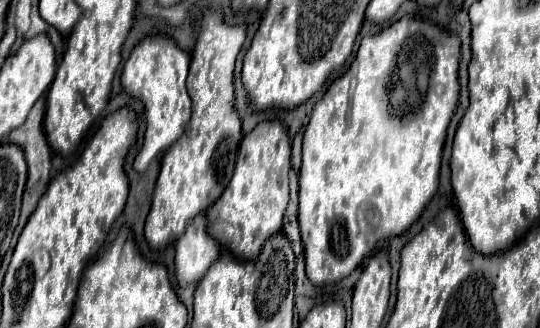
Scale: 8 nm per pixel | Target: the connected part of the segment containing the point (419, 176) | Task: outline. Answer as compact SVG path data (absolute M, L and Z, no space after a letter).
M403 16L401 20L397 20L383 32L375 36L365 36L361 40L361 46L349 70L341 78L337 78L327 88L323 98L315 104L305 136L303 136L303 166L299 172L299 226L301 226L301 238L303 238L307 278L315 286L333 284L333 282L347 278L361 264L361 260L373 250L373 246L379 240L403 234L419 218L419 214L423 212L431 196L435 194L437 184L439 184L439 166L441 166L441 152L443 152L447 126L459 106L459 62L461 62L461 42L457 34L445 32L429 20Z

